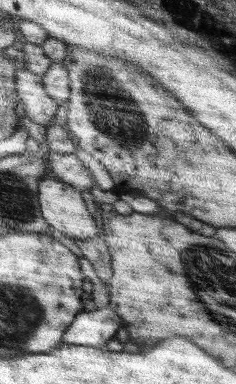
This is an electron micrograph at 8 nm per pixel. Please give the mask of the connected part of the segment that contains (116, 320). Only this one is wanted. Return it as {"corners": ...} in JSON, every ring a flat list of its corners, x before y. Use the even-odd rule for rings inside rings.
{"corners":[[106,306,92,311,81,311,64,332,64,343,102,347,110,339,115,339,114,335,120,325,120,317]]}

